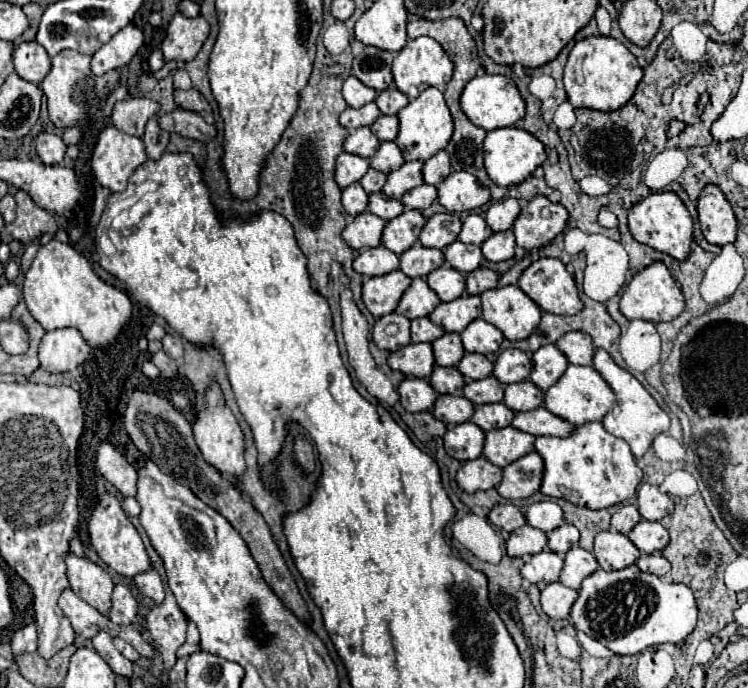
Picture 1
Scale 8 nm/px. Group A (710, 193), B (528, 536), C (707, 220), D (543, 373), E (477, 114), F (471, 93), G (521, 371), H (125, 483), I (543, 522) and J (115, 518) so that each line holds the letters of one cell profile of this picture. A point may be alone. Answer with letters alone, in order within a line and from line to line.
A C
B
D
E F
G
H
I
J

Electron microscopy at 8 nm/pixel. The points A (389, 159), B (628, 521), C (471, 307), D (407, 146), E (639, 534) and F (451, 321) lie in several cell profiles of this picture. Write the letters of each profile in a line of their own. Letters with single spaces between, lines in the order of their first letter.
A
B
C F
D
E

